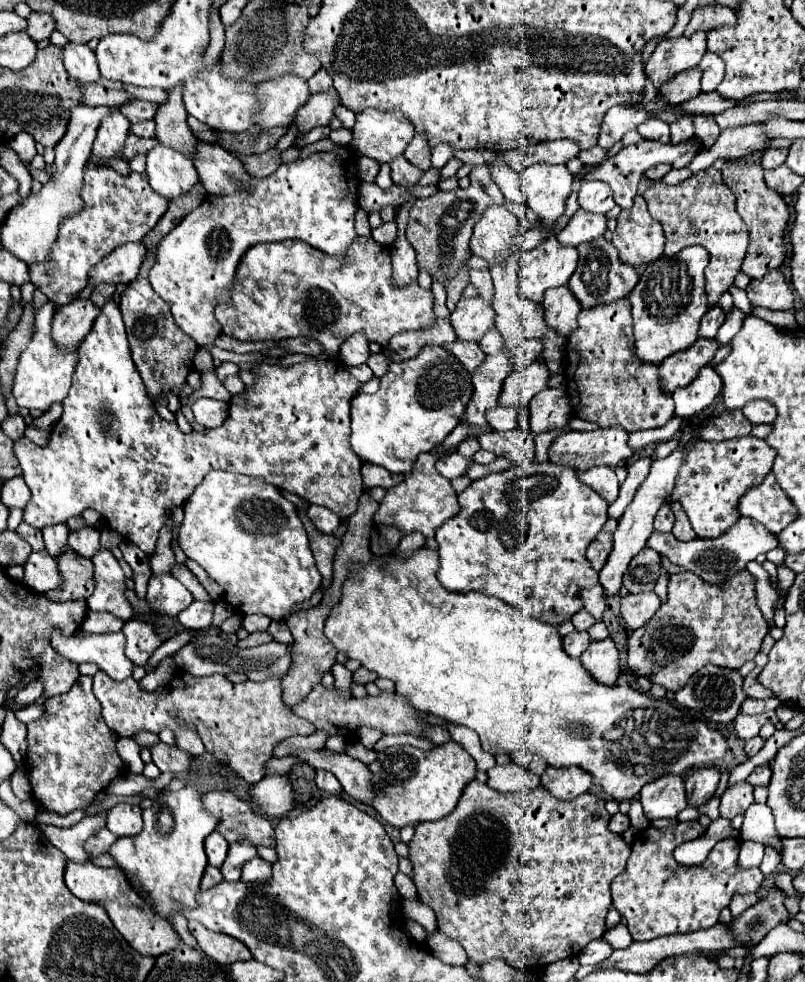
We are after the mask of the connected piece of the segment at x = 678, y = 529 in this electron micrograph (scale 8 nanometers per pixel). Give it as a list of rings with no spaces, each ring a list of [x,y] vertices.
[[[678,500],[672,504],[672,512],[674,512],[674,516],[676,516],[672,534],[674,534],[678,540],[694,540],[696,534],[692,532],[692,526],[688,524],[688,516],[684,514],[684,508],[682,508],[682,504],[680,504]]]

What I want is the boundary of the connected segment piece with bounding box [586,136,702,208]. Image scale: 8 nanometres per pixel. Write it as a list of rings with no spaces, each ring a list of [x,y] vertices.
[[[694,136],[694,138],[688,140],[688,142],[680,142],[680,144],[672,144],[672,142],[660,144],[660,142],[652,142],[652,140],[642,140],[642,142],[634,144],[634,146],[622,148],[616,156],[604,160],[596,170],[592,170],[592,172],[586,176],[586,180],[596,178],[596,180],[608,182],[608,184],[612,186],[612,190],[614,190],[614,200],[616,200],[616,204],[618,204],[620,208],[630,208],[632,202],[634,202],[634,196],[637,195],[638,182],[640,182],[644,170],[648,170],[650,166],[654,166],[654,164],[658,164],[658,162],[668,162],[668,164],[672,164],[674,160],[678,160],[680,156],[684,156],[688,150],[698,148],[698,146],[702,146],[702,140],[700,140],[698,136]]]

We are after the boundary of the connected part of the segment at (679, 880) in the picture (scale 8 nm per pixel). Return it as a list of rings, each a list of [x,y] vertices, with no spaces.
[[[678,822],[674,828],[664,830],[654,826],[642,830],[632,844],[626,872],[610,884],[612,906],[626,920],[626,926],[636,942],[710,928],[718,922],[720,910],[730,904],[734,894],[748,894],[760,888],[764,874],[758,868],[736,868],[740,842],[732,838],[720,840],[700,866],[678,864],[672,856],[674,848],[692,838],[694,822]]]

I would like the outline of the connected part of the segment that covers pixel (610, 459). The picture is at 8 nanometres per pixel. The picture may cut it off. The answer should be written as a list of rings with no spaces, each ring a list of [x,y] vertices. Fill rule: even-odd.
[[[598,428],[592,432],[564,432],[560,436],[556,436],[548,448],[548,460],[558,464],[558,466],[568,466],[574,470],[588,470],[600,464],[606,466],[618,466],[622,460],[630,458],[634,454],[634,450],[628,446],[628,434],[624,432],[624,428]]]

